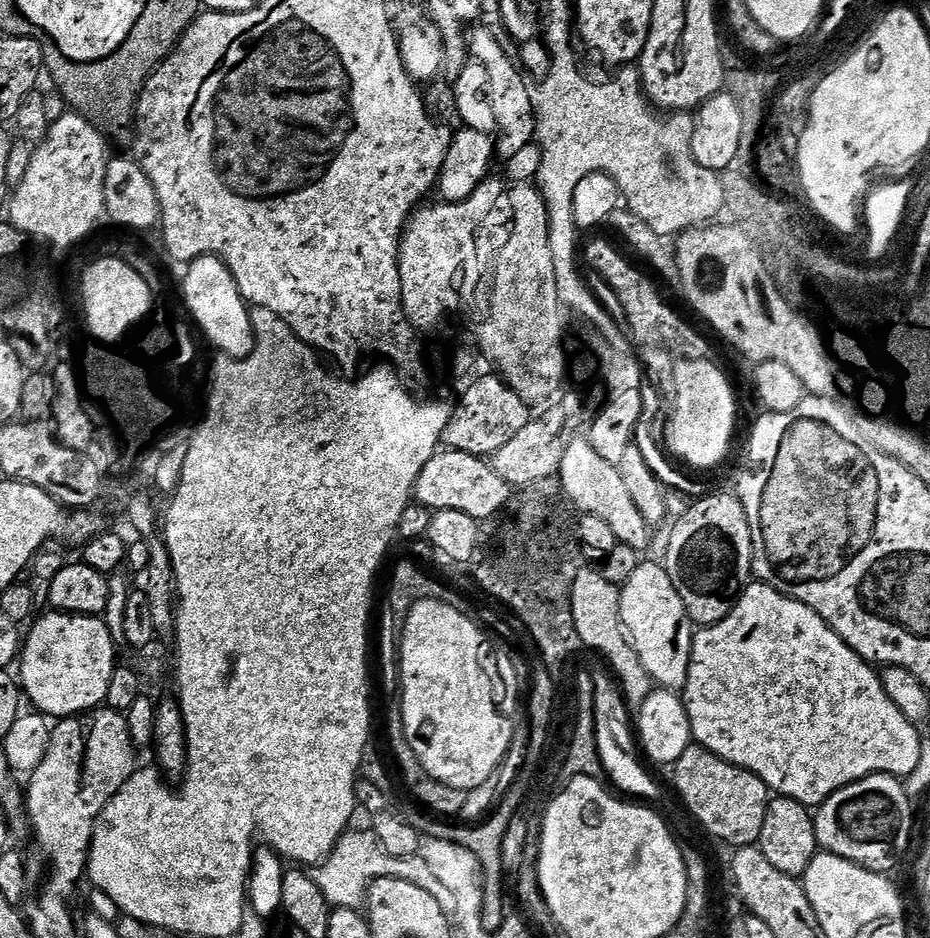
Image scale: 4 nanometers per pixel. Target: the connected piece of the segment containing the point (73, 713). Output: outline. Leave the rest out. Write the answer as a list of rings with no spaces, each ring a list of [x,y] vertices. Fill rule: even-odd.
[[[55,610],[44,613],[46,614],[40,621],[37,619],[27,629],[18,657],[18,683],[27,703],[29,700],[37,713],[48,718],[75,718],[101,707],[106,698],[106,690],[110,686],[110,674],[118,667],[118,648],[112,643],[110,630],[99,616],[72,616],[68,612]]]

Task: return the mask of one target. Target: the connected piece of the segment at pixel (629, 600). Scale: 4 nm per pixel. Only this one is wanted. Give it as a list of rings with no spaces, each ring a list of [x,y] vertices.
[[[641,562],[638,570],[620,588],[620,621],[628,634],[642,666],[659,687],[669,690],[683,689],[688,677],[694,625],[688,618],[688,611],[670,582],[670,574],[663,563]]]

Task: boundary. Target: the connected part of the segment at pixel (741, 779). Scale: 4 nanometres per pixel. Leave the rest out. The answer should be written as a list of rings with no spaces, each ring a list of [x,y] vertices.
[[[693,746],[678,758],[674,766],[676,792],[688,812],[713,836],[733,849],[755,845],[762,834],[762,822],[766,822],[766,810],[770,789],[762,778],[750,770],[734,766],[710,750]]]

